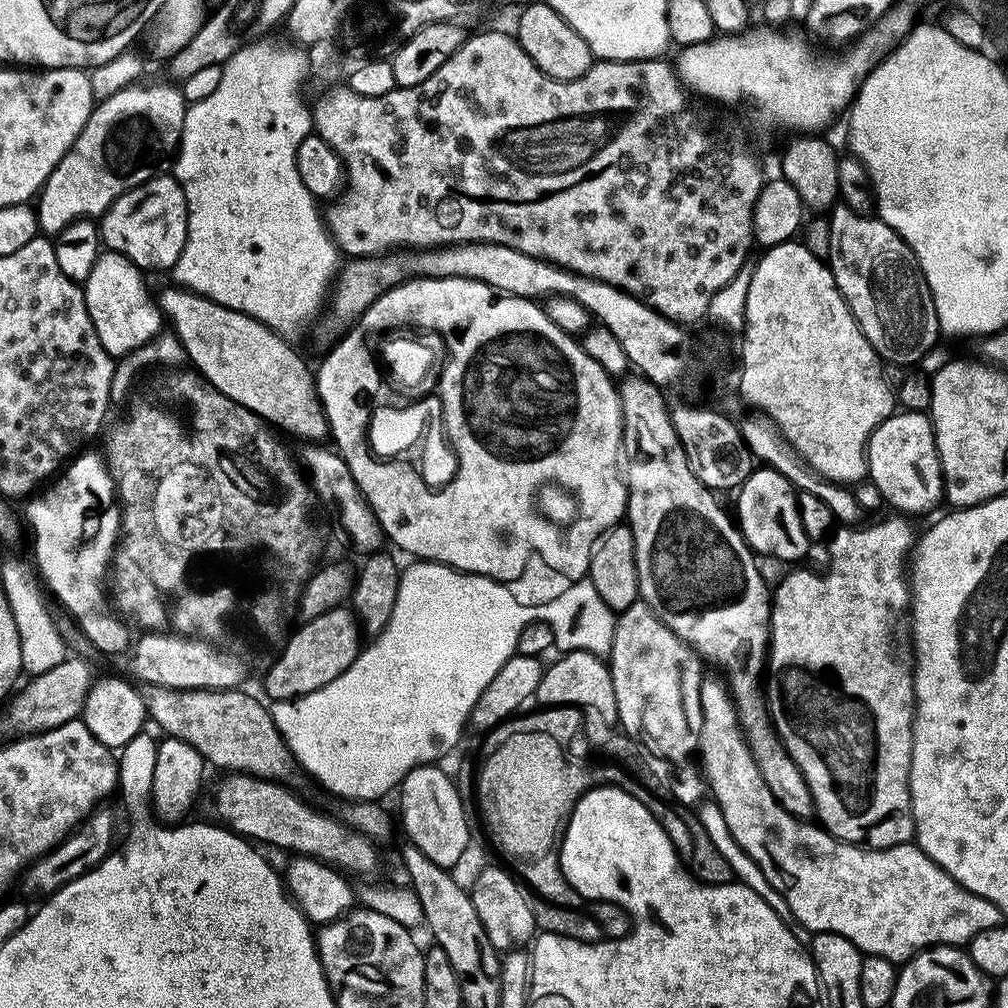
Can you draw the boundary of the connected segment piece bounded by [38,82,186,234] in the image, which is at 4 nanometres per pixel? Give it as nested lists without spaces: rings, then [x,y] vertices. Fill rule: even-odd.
[[[137,82],[131,88],[118,90],[114,98],[106,98],[93,107],[82,134],[78,134],[72,149],[64,155],[62,162],[58,162],[38,193],[38,228],[41,233],[59,234],[75,221],[103,217],[122,194],[167,173],[173,167],[174,153],[180,147],[184,129],[186,101],[183,91],[177,85],[175,88],[172,84],[144,83]]]

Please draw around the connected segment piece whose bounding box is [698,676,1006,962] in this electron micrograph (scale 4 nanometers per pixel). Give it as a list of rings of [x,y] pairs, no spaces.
[[[712,676],[709,680],[707,677],[700,681],[702,722],[698,733],[698,760],[702,765],[702,775],[707,787],[710,789],[710,796],[712,792],[711,799],[722,810],[722,818],[726,822],[734,842],[738,842],[738,846],[742,846],[742,850],[759,866],[762,874],[766,874],[766,882],[770,882],[770,886],[774,886],[777,894],[788,903],[788,909],[791,910],[792,920],[795,923],[798,922],[802,927],[809,928],[809,933],[812,934],[818,932],[842,934],[842,938],[850,938],[850,942],[854,942],[854,946],[858,946],[861,954],[881,956],[893,962],[908,961],[917,952],[921,952],[932,945],[967,945],[980,932],[985,932],[991,928],[999,928],[1005,923],[1006,918],[1001,914],[1000,908],[994,906],[994,902],[990,902],[973,892],[967,892],[953,876],[946,874],[946,870],[939,868],[915,843],[899,844],[893,848],[870,848],[858,844],[849,844],[845,841],[837,840],[829,832],[824,831],[823,827],[817,826],[812,822],[803,822],[787,813],[779,802],[775,800],[774,794],[770,792],[770,788],[766,784],[766,778],[762,778],[762,770],[758,770],[756,760],[752,757],[752,752],[748,749],[748,742],[744,738],[744,730],[740,727],[740,713],[736,707],[736,701],[732,699],[729,685],[721,677],[720,680],[718,677]]]

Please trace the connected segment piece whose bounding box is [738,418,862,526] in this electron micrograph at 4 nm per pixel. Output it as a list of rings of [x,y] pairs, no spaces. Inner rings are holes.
[[[759,419],[739,421],[738,424],[739,432],[753,457],[757,461],[763,462],[767,467],[773,468],[778,474],[782,474],[782,478],[786,478],[793,489],[799,490],[801,493],[809,492],[814,494],[814,498],[826,502],[826,506],[832,511],[833,517],[841,525],[855,525],[857,523],[856,515],[861,515],[862,512],[860,505],[856,502],[855,495],[845,487],[837,486],[833,481],[826,480],[817,472],[812,471],[804,463],[803,458],[793,450],[791,444],[778,435],[777,429],[767,419]]]

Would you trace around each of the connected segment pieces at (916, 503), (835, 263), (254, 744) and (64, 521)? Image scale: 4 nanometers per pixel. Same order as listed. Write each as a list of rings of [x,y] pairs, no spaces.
[[[900,410],[887,417],[868,439],[868,476],[881,497],[901,513],[924,512],[941,503],[944,478],[940,475],[940,455],[931,419],[924,412]]]
[[[843,202],[837,203],[831,209],[828,225],[830,254],[827,263],[831,267],[836,288],[854,314],[866,342],[870,342],[870,346],[881,361],[901,366],[918,363],[935,346],[936,339],[942,335],[942,329],[934,310],[932,292],[924,277],[920,275],[912,251],[904,243],[904,239],[883,220],[872,214],[850,210]]]
[[[151,687],[144,696],[151,721],[155,721],[171,739],[194,746],[211,765],[224,768],[226,772],[271,780],[283,779],[292,767],[291,753],[280,737],[271,711],[244,690],[182,691]]]
[[[86,452],[77,455],[47,487],[37,491],[27,501],[29,504],[25,506],[24,512],[22,508],[22,516],[27,527],[28,524],[32,527],[32,540],[36,543],[35,567],[47,591],[52,591],[60,599],[61,606],[76,619],[76,624],[84,631],[85,638],[98,651],[124,652],[128,648],[128,628],[119,620],[121,617],[113,601],[104,597],[104,579],[110,576],[110,565],[117,555],[118,541],[122,536],[122,510],[118,505],[118,487],[105,457],[101,453],[99,456],[96,452]]]

